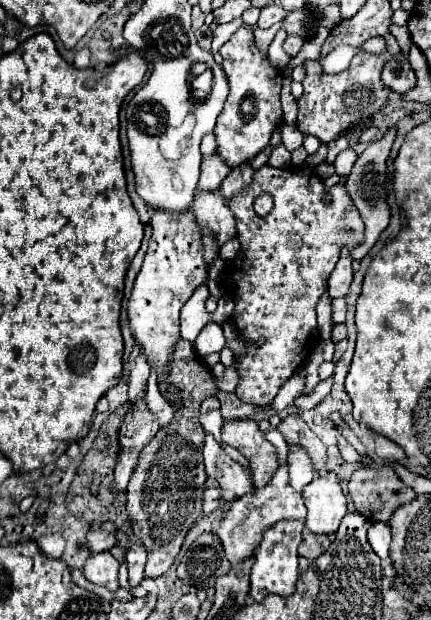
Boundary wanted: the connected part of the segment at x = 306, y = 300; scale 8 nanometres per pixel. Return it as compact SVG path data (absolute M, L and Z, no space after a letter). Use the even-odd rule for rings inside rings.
M269 164L255 170L253 184L243 194L237 194L229 208L237 220L237 238L241 242L241 254L235 260L227 262L227 272L221 278L223 290L235 302L235 310L231 322L235 324L237 336L247 342L249 352L241 356L237 362L241 382L235 394L249 404L269 404L277 396L283 382L303 368L307 356L319 344L319 330L317 330L317 302L325 292L325 274L331 274L335 264L341 258L343 246L359 246L363 242L363 222L359 212L353 208L351 198L343 186L333 186L329 190L331 200L325 204L325 186L323 180L317 176L317 184L311 180L313 170L299 166L297 174L291 170L277 170ZM261 194L273 196L273 210L267 216L257 216L253 208L253 200Z

